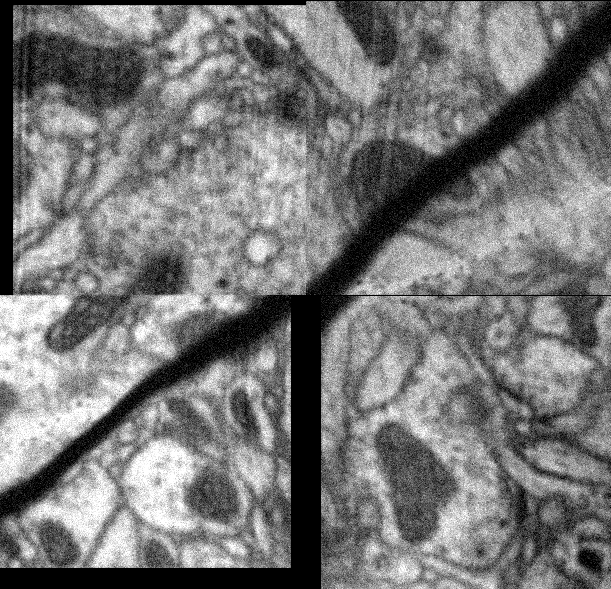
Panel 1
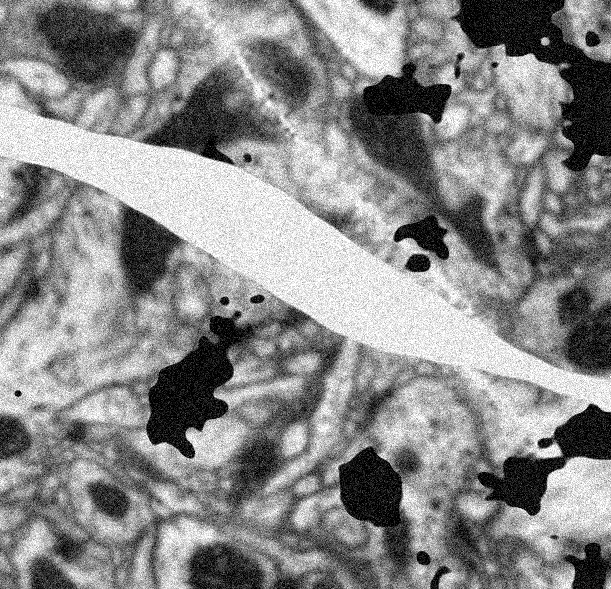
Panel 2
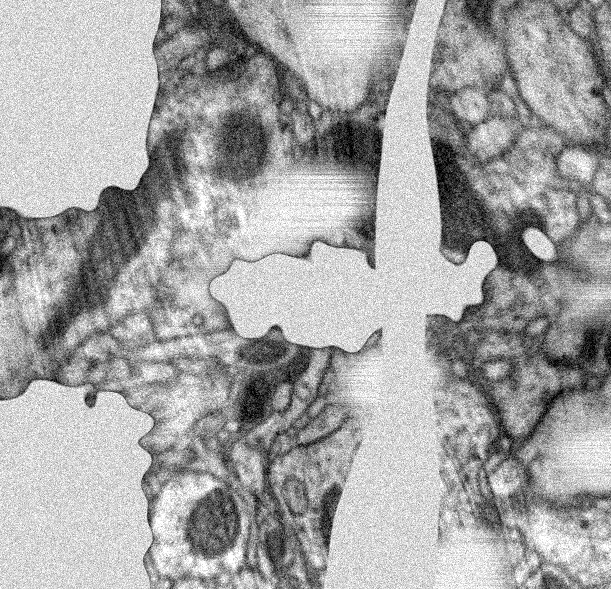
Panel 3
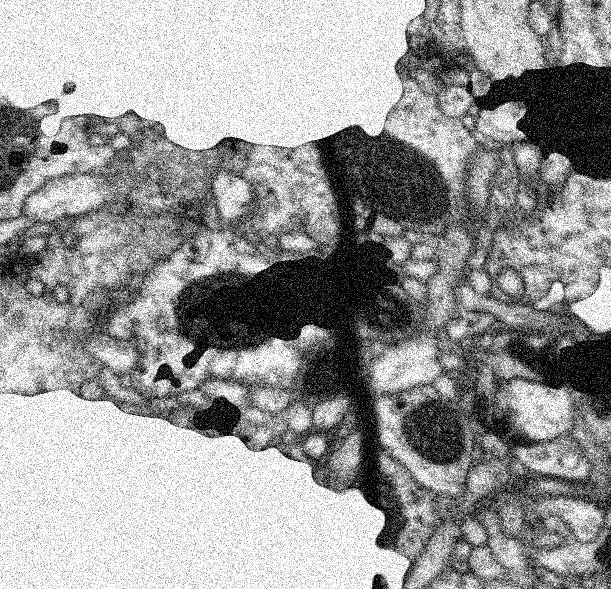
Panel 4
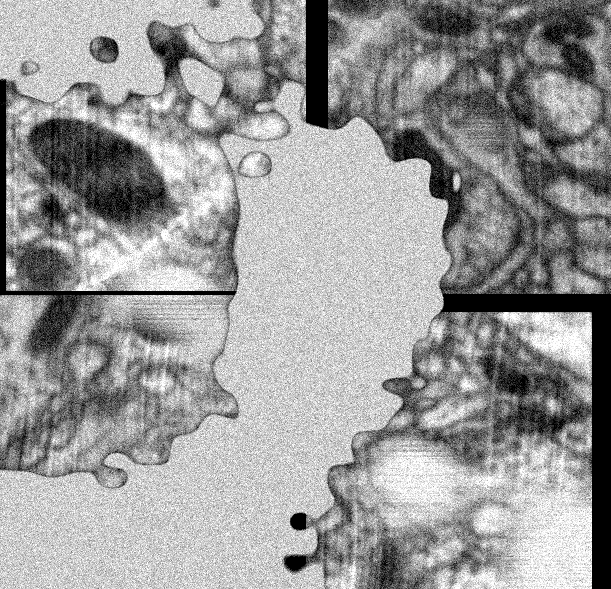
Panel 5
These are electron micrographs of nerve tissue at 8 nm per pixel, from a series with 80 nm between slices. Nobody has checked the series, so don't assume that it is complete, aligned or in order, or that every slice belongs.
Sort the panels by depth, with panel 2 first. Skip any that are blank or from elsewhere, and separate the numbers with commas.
2, 3, 1, 5, 4

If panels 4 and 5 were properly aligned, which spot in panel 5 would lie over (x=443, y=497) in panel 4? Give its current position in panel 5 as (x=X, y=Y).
(x=499, y=191)

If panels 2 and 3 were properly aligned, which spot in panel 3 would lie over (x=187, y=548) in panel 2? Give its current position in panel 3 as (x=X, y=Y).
(x=186, y=504)

